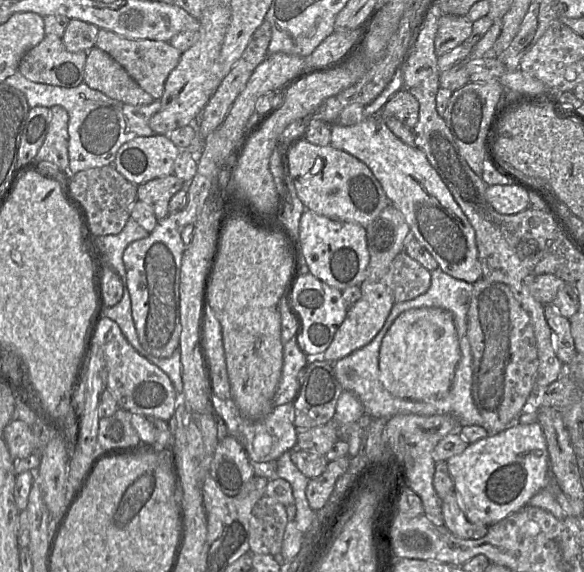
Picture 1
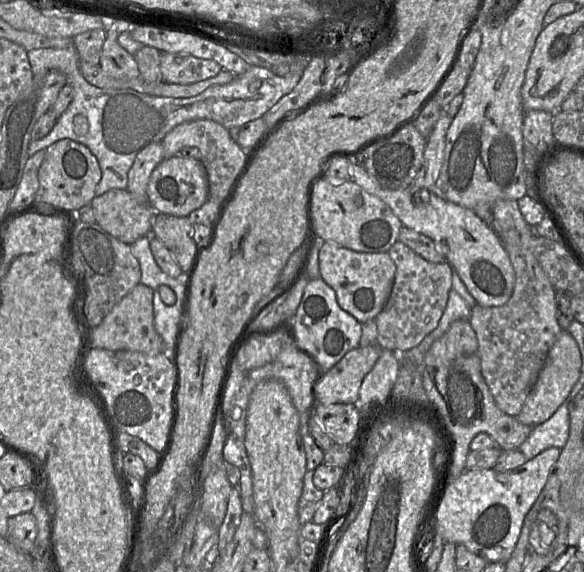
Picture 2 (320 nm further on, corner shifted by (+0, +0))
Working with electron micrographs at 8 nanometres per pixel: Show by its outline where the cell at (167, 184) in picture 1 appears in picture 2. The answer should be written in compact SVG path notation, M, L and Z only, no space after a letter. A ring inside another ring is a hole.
M155 213L151 236L158 238L171 251L183 272L189 272L199 247L193 240L193 224L189 217Z

